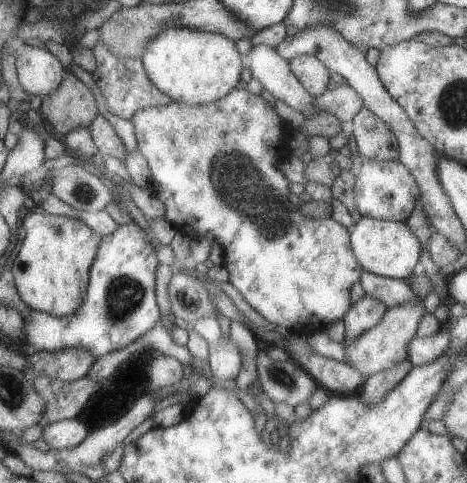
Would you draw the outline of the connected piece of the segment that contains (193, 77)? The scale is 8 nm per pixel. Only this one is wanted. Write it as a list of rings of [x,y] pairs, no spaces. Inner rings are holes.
[[[165,27],[156,37],[152,37],[146,44],[144,51],[142,52],[141,62],[144,64],[148,79],[156,86],[157,90],[160,90],[164,95],[167,95],[172,101],[183,103],[186,105],[204,105],[211,104],[216,100],[222,99],[226,94],[229,94],[236,88],[240,82],[240,75],[244,67],[244,60],[240,55],[240,52],[236,49],[236,44],[230,38],[223,36],[222,34],[210,33],[190,29],[187,27]]]

